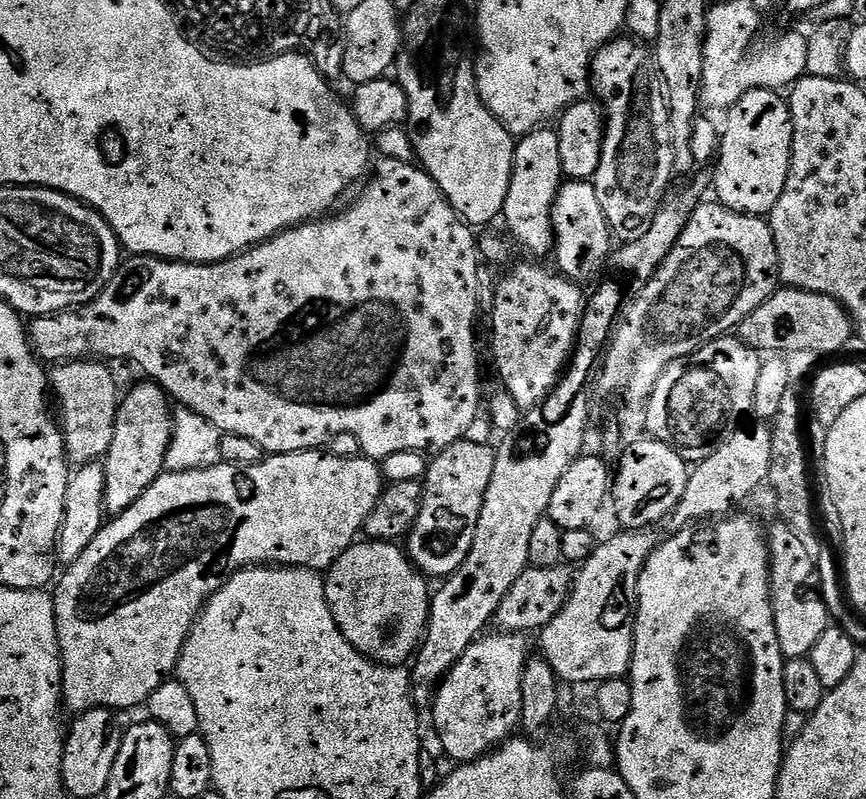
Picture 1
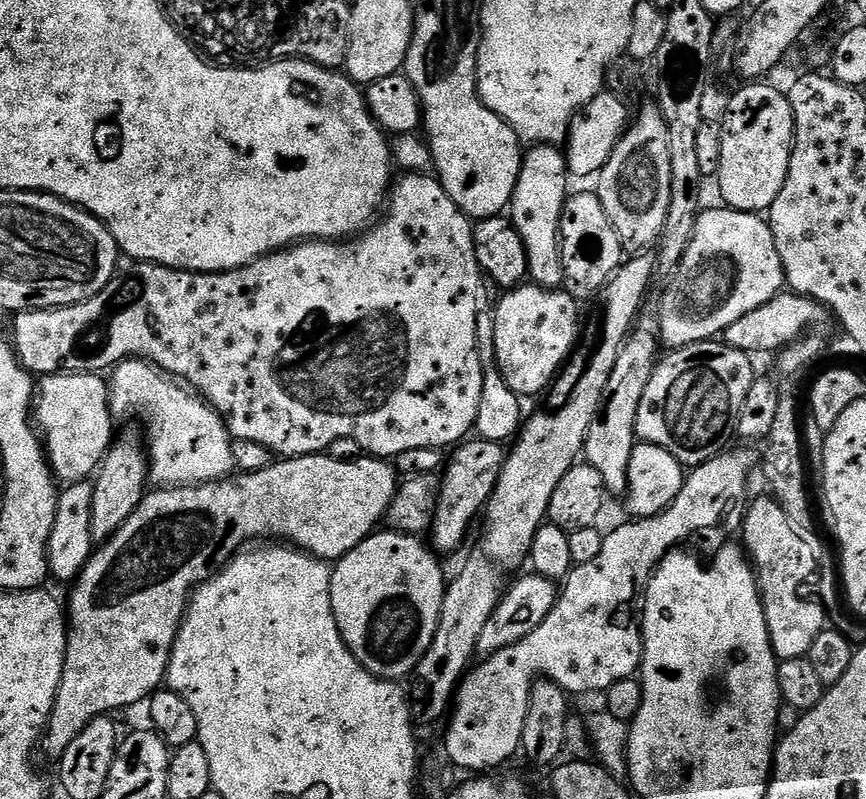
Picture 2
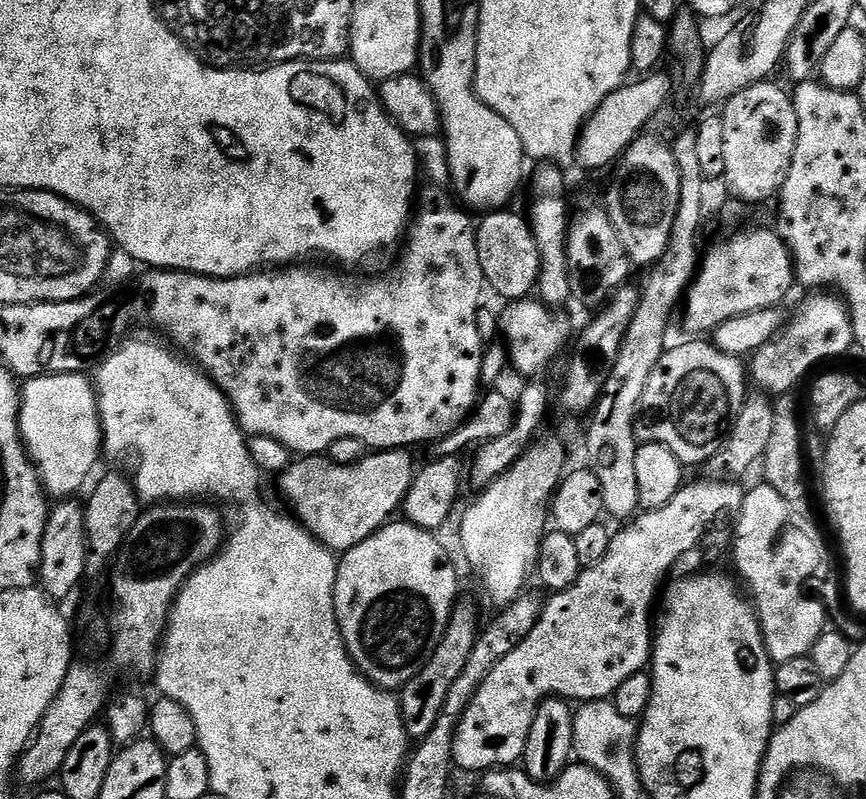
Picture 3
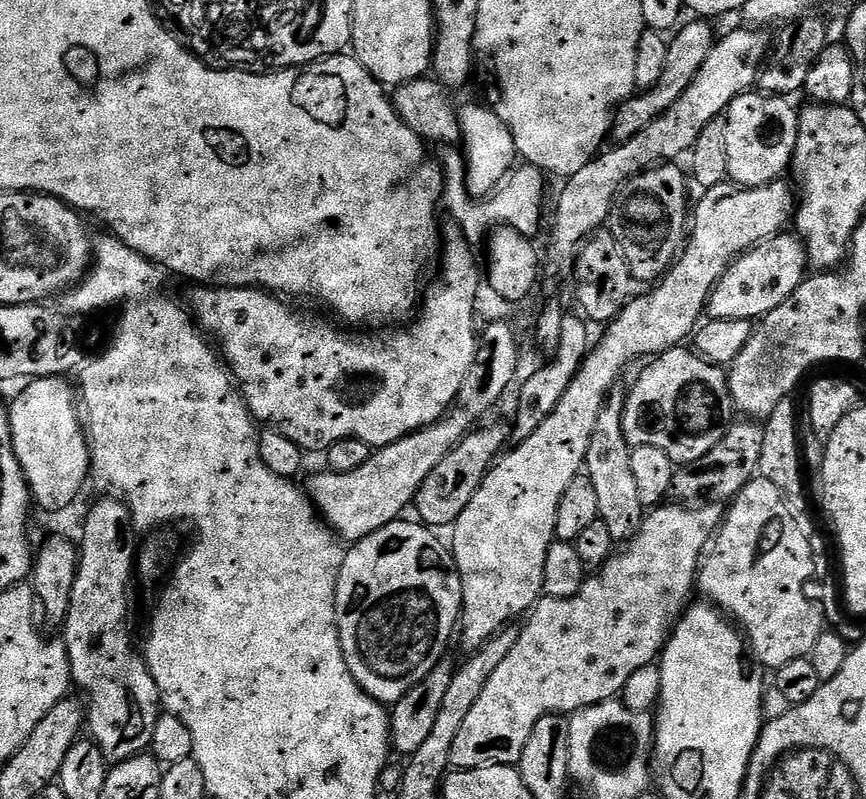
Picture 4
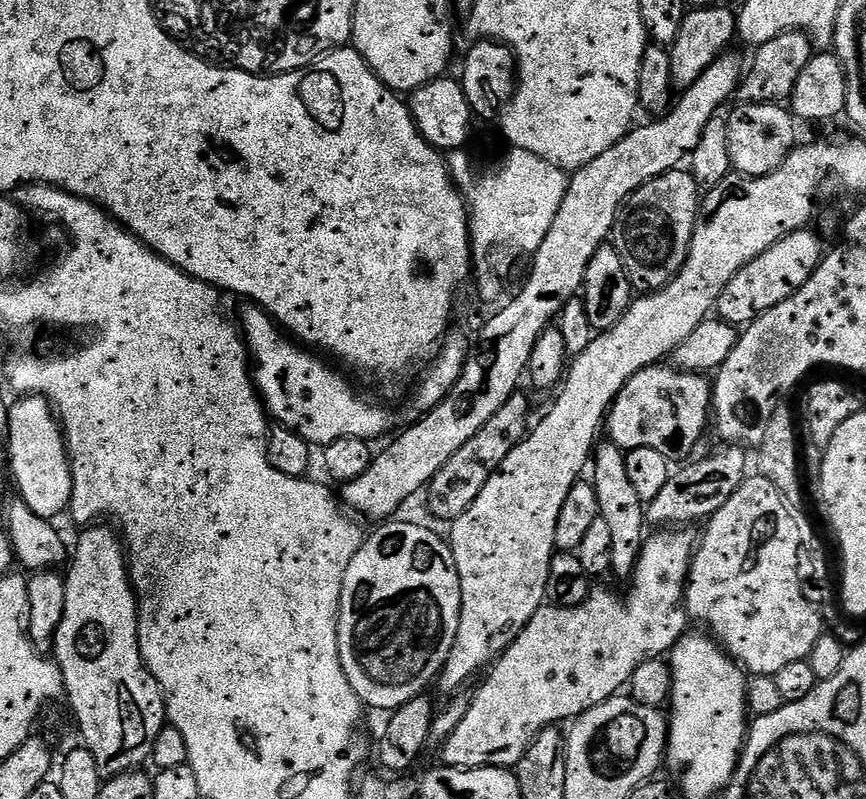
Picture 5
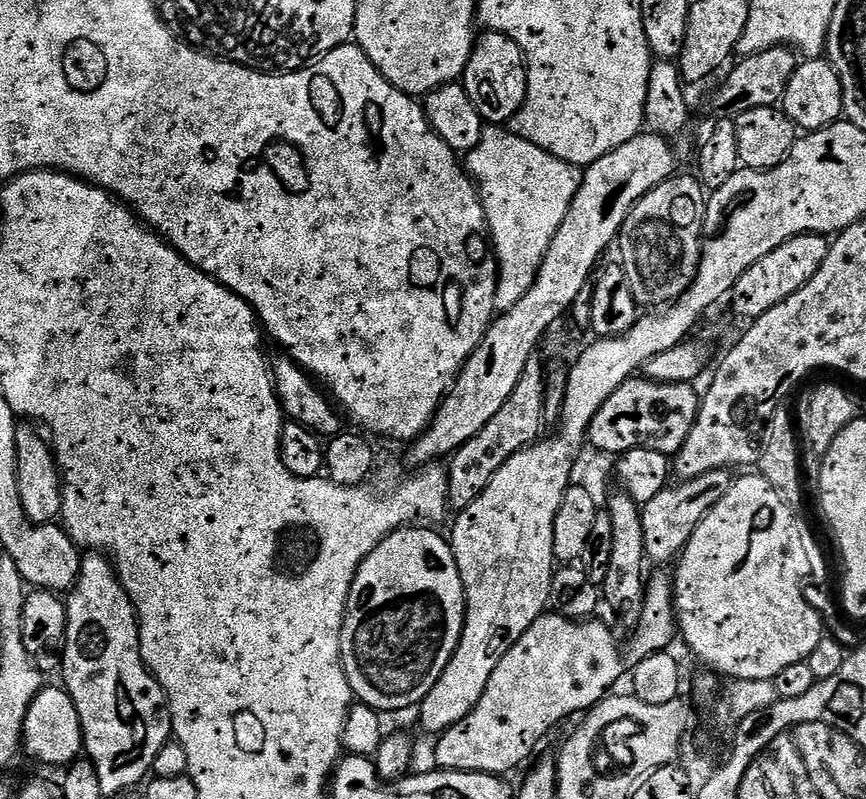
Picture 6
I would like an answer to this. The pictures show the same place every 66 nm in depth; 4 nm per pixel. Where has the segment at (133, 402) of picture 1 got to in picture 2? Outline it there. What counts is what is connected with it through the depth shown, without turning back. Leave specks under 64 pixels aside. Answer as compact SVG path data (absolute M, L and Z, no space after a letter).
M128 432L124 437L117 439L115 443L113 443L112 447L108 449L107 454L104 456L104 462L100 465L99 468L96 469L94 473L94 479L91 481L92 486L92 505L90 506L90 530L92 531L93 541L103 542L108 540L115 532L117 532L122 525L126 522L126 518L130 518L130 514L134 514L134 510L139 506L141 500L144 499L146 495L146 487L144 488L144 483L147 485L149 483L150 477L148 475L148 458L145 452L145 449L142 447L141 440L141 448L140 448L140 440L135 436L134 433Z

